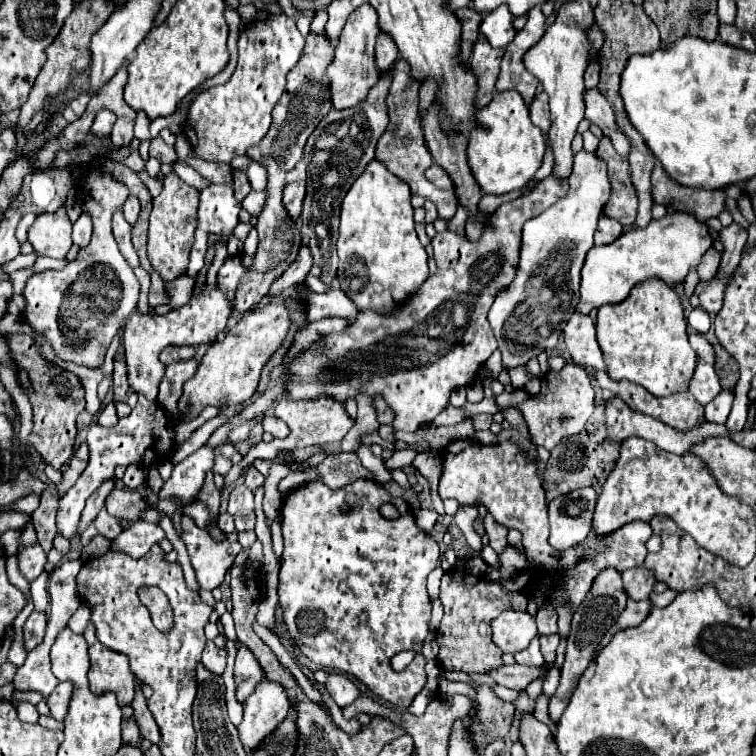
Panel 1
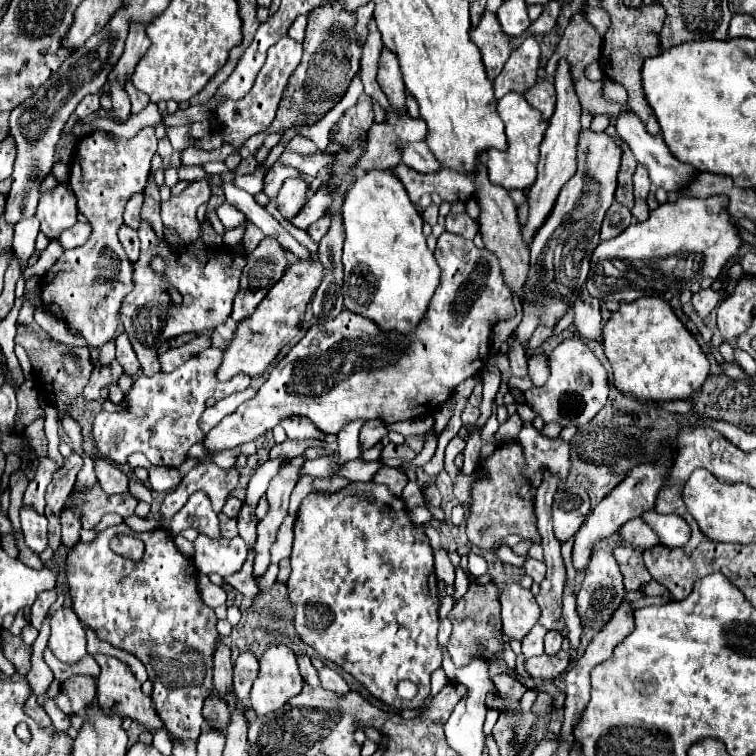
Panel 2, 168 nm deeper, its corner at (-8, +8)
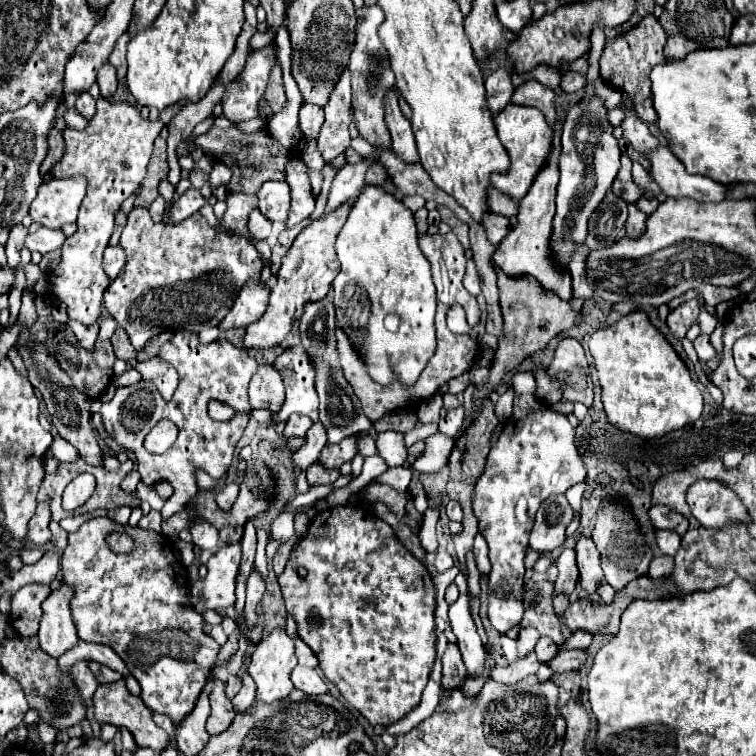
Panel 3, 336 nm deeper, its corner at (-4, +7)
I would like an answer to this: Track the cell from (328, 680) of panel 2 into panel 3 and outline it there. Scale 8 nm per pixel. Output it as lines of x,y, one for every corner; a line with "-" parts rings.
296,666
290,674
290,680
294,684
296,690
302,690
310,696
318,696
318,694
326,694
326,682
324,678
314,670
314,668
304,668
304,666

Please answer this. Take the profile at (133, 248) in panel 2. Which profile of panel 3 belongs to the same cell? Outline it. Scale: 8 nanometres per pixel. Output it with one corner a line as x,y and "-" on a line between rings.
108,246
104,250
104,260
102,260
102,268
106,272
106,276
110,280
114,280
118,276
118,272
122,270
122,266
126,264
126,256
122,254
120,246

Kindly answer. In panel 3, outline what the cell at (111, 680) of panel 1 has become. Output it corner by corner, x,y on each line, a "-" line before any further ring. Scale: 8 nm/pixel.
124,680
100,686
94,694
94,706
96,706
96,720
98,722
108,722
108,724
114,724
114,726
128,728
132,732
138,748
152,748
154,752
162,752
170,744
170,734
154,724
152,712
146,708
146,704
138,696
132,696
126,690

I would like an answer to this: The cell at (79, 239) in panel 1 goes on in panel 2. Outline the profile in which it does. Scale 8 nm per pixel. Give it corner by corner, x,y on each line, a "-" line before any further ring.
78,221
72,229
62,233
62,237
58,237
58,241
62,243
64,249
74,249
74,247
84,245
90,239
90,233
92,233
92,225

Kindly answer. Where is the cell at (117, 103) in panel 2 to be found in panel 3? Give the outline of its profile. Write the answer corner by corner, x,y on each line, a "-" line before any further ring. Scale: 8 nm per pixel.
108,62
102,64
102,68
98,70
98,76
96,76
96,82
100,86
100,92
106,94
106,98
112,98
114,92
116,92
116,86
118,86
118,78
116,78
116,68

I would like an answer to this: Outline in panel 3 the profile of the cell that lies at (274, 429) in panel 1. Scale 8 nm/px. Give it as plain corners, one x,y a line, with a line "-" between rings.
292,414
288,418
288,424
284,428
284,436
286,438
294,438
294,436
306,436
308,428
312,426
312,420
302,416
302,414

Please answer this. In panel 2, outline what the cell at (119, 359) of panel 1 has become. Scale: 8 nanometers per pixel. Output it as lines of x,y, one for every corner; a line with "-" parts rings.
126,333
118,335
116,337
116,361
122,365
124,373
130,375
130,377
136,377
138,371
140,371
140,365
138,365
138,359
136,359
136,353
126,337

